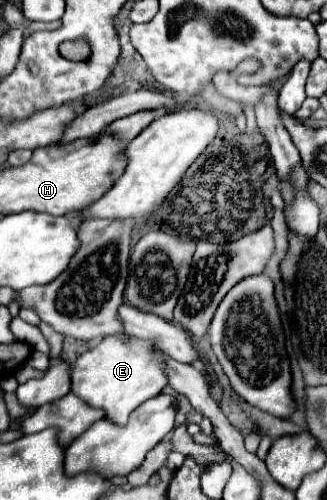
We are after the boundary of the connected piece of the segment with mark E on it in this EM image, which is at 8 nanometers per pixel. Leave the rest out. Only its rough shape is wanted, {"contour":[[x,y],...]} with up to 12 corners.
{"contour":[[104,337],[72,365],[72,393],[124,425],[168,385],[164,353]]}

